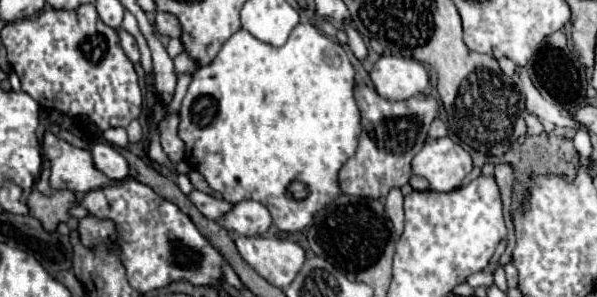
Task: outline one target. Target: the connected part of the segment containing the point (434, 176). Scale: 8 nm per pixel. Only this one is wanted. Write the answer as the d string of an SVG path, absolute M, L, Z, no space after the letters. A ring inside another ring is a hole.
M451 137L432 139L412 159L412 173L428 179L432 191L454 191L472 171L472 157Z

